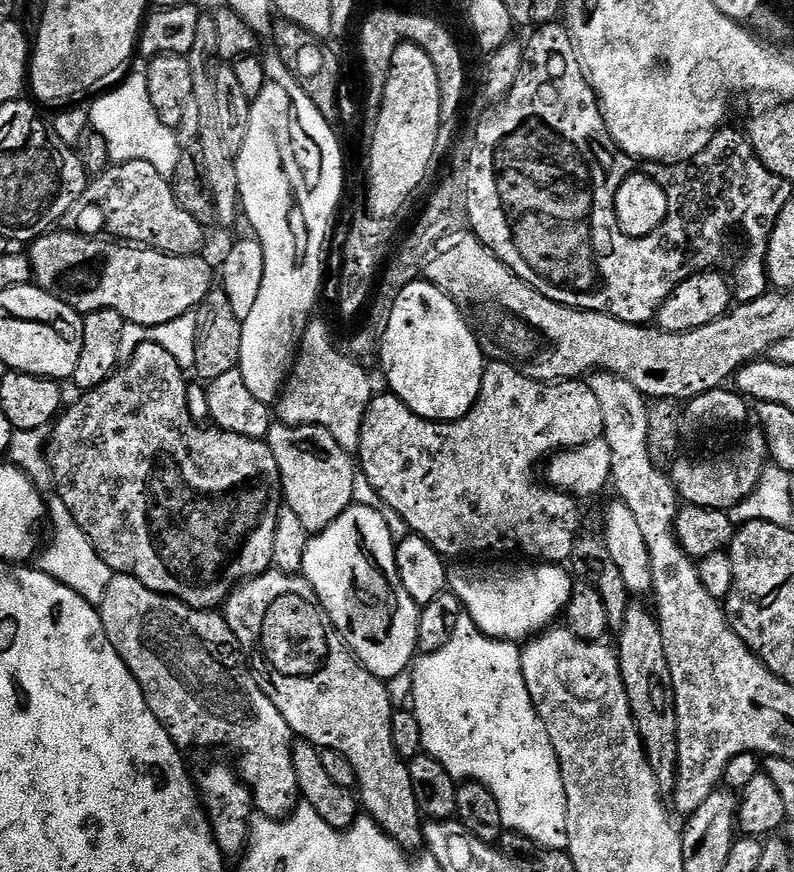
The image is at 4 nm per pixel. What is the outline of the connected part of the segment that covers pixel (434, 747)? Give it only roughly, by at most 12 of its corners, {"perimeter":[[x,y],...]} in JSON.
{"perimeter":[[467,614],[411,669],[421,749],[568,847],[521,649]]}

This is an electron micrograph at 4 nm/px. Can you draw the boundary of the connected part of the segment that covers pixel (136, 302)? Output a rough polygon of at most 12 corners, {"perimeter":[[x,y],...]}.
{"perimeter":[[69,230],[38,237],[36,287],[146,329],[214,287],[200,254]]}

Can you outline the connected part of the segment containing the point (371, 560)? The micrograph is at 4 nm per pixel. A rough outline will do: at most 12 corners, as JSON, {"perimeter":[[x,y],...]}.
{"perimeter":[[360,502],[305,546],[304,579],[349,652],[409,671],[421,607],[383,514]]}

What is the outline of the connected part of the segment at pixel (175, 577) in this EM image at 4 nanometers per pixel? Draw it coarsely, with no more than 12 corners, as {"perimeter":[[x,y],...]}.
{"perimeter":[[140,342],[55,421],[113,573],[215,609],[273,567],[278,462]]}

